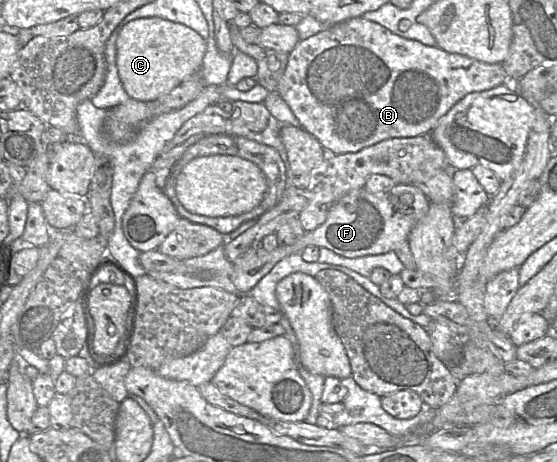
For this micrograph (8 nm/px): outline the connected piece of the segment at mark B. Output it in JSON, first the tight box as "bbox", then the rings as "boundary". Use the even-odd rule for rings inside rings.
{"bbox":[276,17,508,155],"boundary":[[[357,17],[327,26],[322,32],[308,39],[300,40],[289,54],[285,72],[276,92],[298,119],[300,127],[315,137],[329,155],[338,155],[357,152],[386,139],[431,135],[439,119],[467,94],[490,90],[507,82],[508,77],[502,64],[487,64],[461,54],[448,53],[438,46],[430,47],[415,40],[399,37],[378,23]]]}

